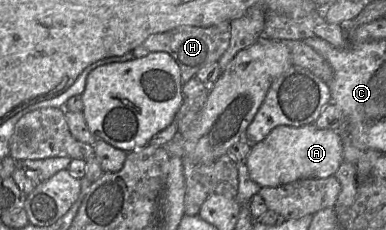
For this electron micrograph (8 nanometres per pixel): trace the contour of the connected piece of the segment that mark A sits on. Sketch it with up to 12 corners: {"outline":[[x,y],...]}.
{"outline":[[279,125],[244,160],[276,187],[334,176],[337,131]]}

